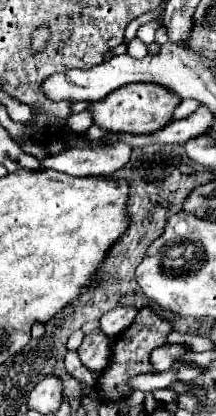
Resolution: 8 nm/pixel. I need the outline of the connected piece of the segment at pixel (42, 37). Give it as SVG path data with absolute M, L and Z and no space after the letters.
M37 26L37 30L33 30L33 34L31 34L33 50L35 50L35 52L45 50L45 46L49 44L49 38L51 38L51 30L49 30L49 26Z

